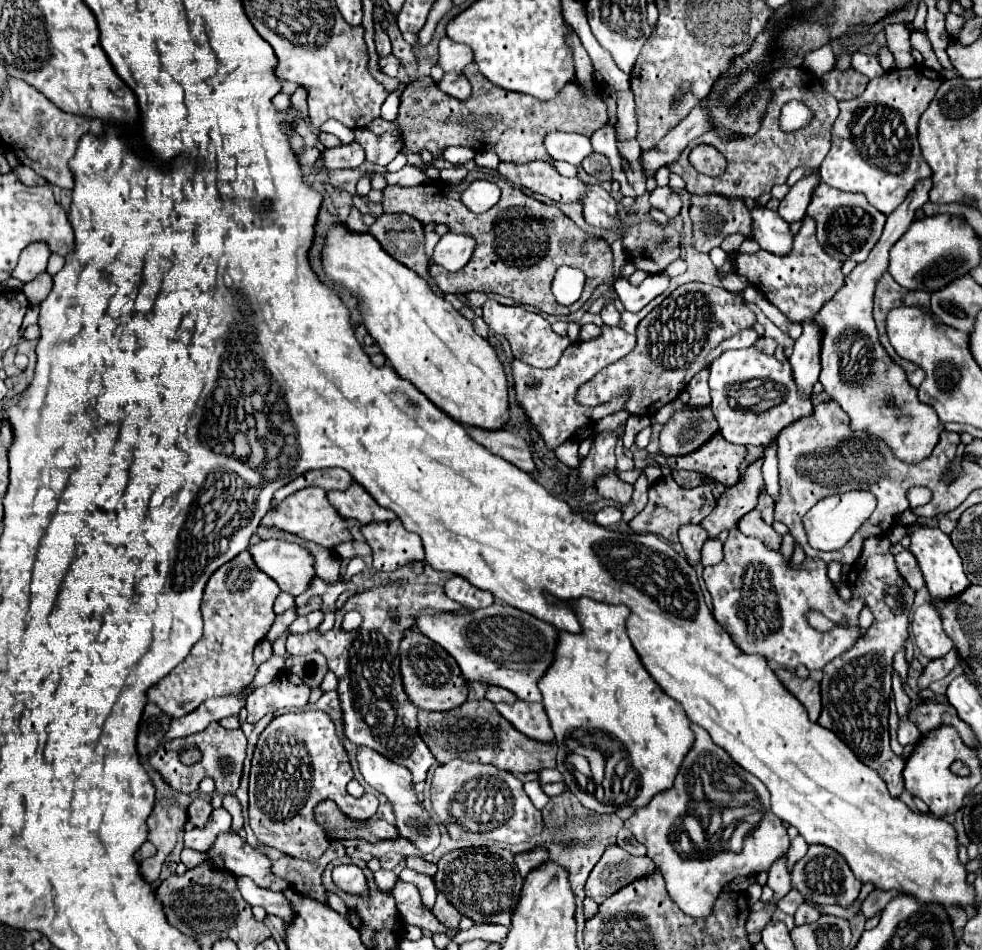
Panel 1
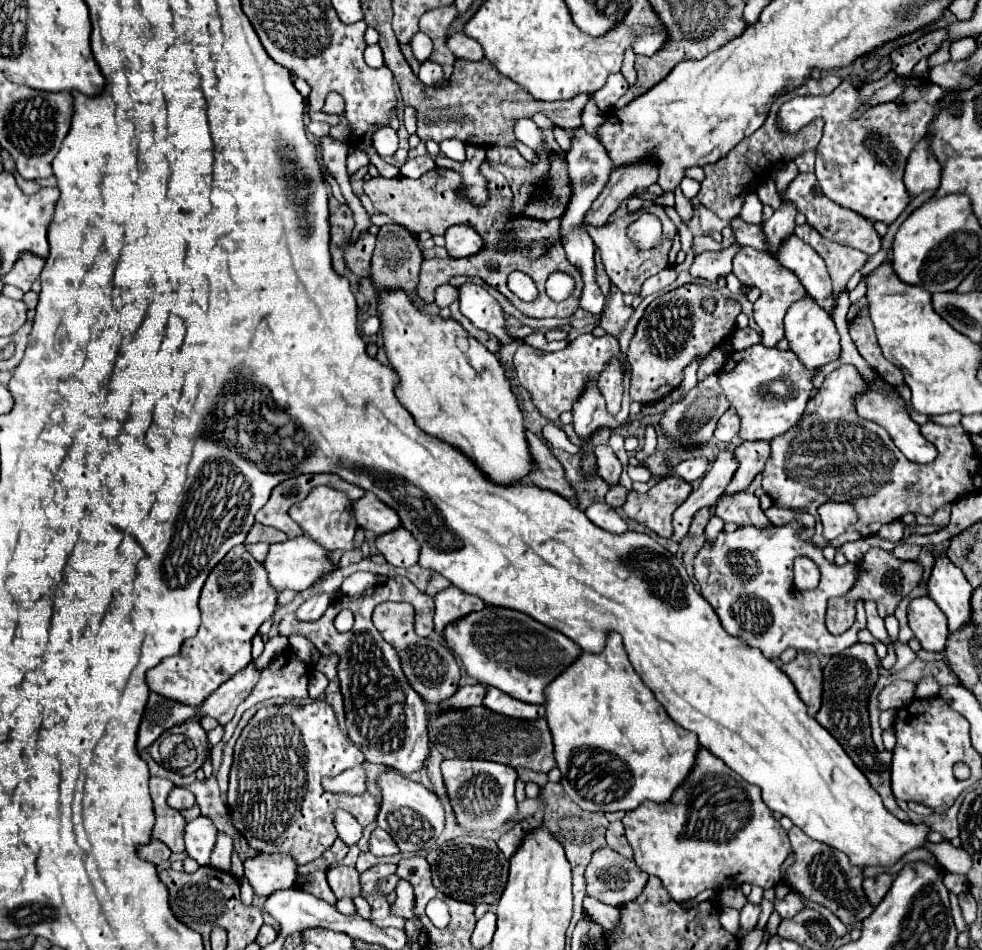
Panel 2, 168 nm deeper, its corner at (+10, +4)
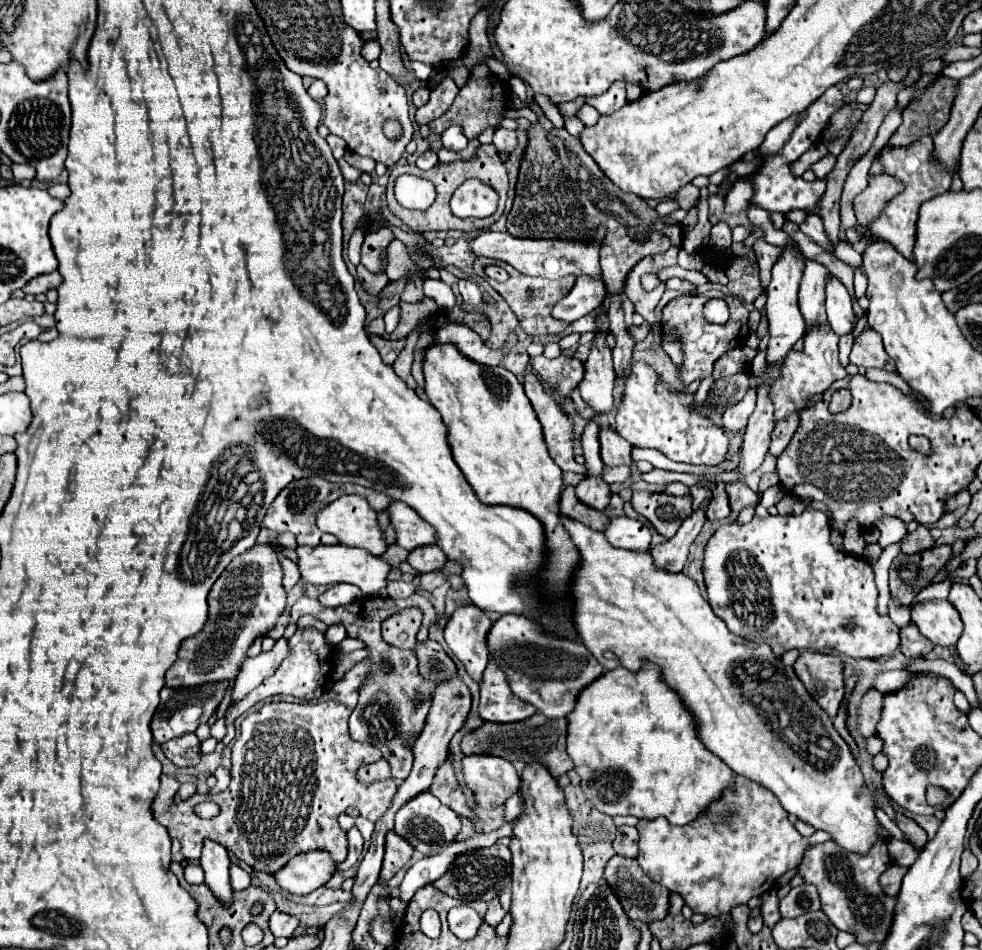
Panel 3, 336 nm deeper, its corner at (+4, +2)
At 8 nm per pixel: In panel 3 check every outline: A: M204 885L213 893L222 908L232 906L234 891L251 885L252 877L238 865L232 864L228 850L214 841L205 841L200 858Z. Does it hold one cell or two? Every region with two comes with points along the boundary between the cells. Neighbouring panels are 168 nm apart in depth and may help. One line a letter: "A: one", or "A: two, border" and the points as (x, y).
A: two, border (232, 864), (229, 867), (229, 880), (234, 890)

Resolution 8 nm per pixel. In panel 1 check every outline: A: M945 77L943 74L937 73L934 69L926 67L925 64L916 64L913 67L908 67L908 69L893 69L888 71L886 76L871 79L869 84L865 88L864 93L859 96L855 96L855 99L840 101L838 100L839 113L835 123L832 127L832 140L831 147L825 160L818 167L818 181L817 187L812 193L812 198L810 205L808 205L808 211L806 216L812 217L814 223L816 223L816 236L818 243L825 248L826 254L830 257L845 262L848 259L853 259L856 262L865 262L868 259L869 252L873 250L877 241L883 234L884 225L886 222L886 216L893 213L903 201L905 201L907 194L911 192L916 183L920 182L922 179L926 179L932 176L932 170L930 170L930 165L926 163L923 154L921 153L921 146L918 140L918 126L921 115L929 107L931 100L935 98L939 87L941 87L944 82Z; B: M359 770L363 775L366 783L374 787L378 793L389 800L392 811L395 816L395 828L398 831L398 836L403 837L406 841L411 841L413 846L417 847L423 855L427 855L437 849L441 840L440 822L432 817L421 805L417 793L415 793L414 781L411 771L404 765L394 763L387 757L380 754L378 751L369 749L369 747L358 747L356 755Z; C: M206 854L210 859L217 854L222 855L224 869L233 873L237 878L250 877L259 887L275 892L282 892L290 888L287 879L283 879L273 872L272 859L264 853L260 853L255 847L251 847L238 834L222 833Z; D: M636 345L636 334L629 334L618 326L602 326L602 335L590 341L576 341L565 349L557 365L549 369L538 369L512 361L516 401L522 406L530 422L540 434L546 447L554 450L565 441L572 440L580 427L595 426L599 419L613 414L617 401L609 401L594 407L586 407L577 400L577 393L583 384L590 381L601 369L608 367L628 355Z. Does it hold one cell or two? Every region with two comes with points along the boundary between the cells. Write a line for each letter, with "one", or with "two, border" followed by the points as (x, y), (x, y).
A: two, border (820, 181), (842, 191), (861, 193), (885, 216)
B: one
C: one
D: one

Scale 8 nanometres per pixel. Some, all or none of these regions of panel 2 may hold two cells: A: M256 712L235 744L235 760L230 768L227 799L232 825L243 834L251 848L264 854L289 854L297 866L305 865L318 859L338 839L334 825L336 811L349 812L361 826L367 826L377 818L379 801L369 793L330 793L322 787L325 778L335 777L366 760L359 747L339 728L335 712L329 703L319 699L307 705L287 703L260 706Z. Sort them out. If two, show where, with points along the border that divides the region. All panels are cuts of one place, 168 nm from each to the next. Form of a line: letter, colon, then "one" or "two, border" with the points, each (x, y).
A: one

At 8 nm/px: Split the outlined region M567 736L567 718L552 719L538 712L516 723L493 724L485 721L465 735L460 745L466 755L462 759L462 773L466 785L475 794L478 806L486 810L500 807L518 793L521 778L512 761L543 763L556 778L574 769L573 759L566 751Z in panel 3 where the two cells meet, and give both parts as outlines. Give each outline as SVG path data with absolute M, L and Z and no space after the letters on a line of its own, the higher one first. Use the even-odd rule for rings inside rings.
M537 712L516 723L493 724L485 721L476 730L465 735L460 746L464 755L495 755L510 762L518 760L525 764L543 763L554 777L560 778L575 767L573 759L566 751L567 736L567 718L552 719Z
M483 754L466 755L462 760L466 785L475 794L480 808L500 807L518 793L521 778L510 761Z

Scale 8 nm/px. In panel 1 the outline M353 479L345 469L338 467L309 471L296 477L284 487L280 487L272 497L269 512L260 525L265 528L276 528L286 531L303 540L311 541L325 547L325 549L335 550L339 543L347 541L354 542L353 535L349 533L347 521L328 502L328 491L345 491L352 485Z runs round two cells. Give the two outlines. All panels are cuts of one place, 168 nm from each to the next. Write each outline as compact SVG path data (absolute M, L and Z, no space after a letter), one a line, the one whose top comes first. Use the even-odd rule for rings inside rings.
M338 467L309 471L308 473L300 475L300 477L296 477L295 480L284 485L284 487L280 487L272 497L270 510L277 508L279 503L282 503L285 498L290 497L293 493L296 493L296 491L307 487L319 487L325 492L345 491L349 489L349 486L353 483L349 472Z
M307 487L293 493L285 498L277 508L269 510L265 518L260 523L265 528L276 528L280 531L286 531L303 540L311 541L325 547L325 549L335 550L339 543L347 541L354 542L353 535L349 533L347 521L341 514L328 502L327 492L319 487Z

